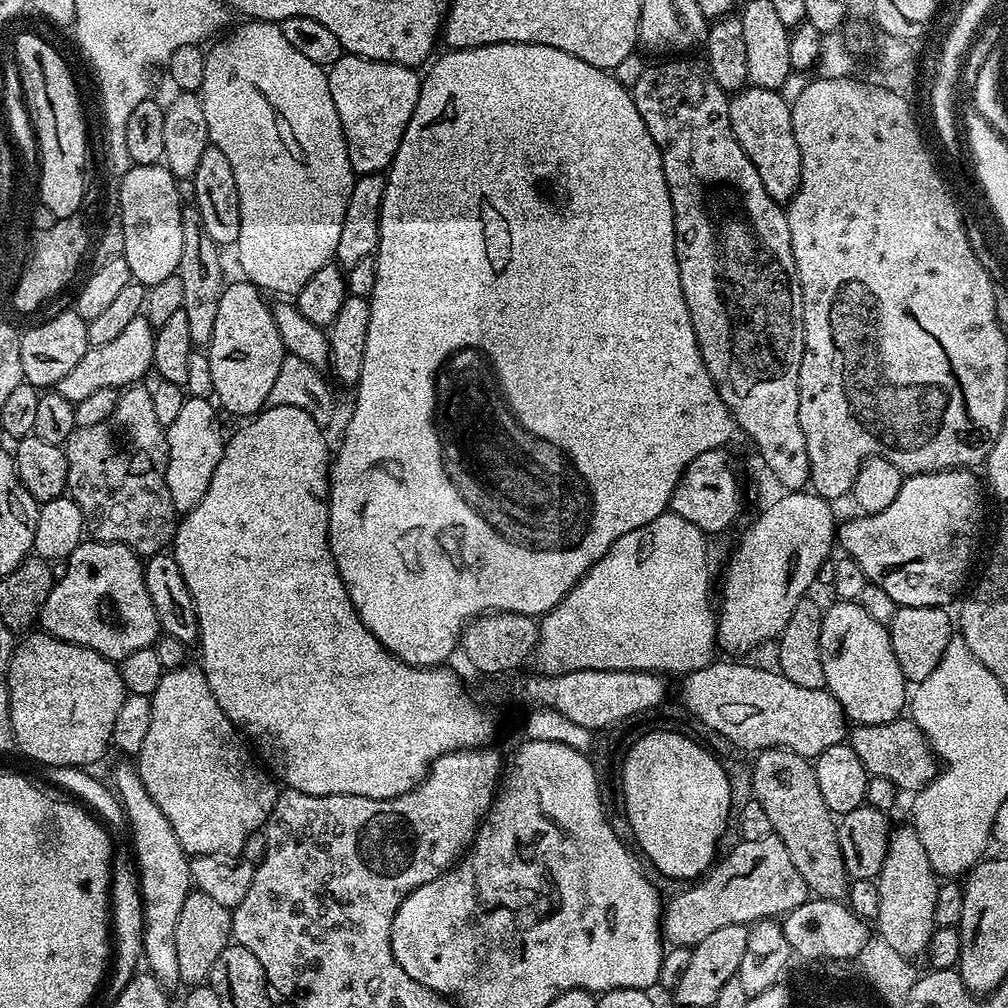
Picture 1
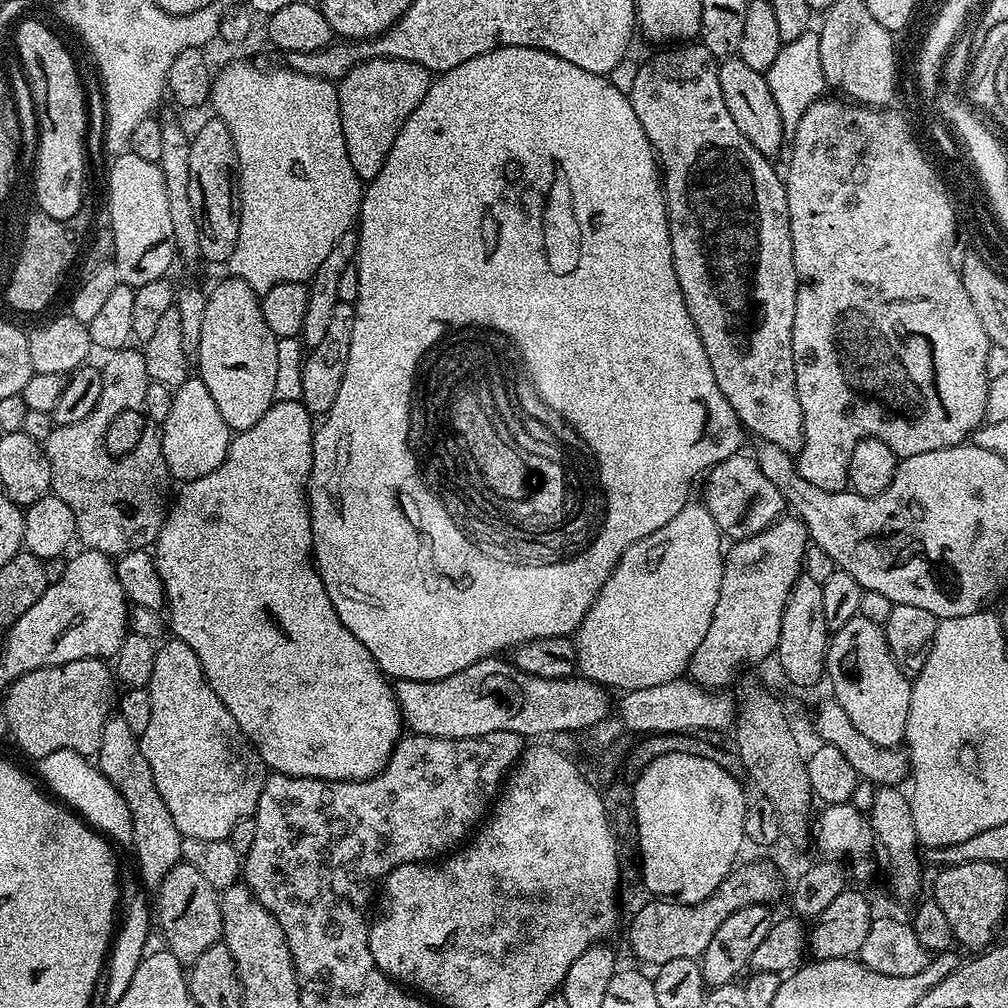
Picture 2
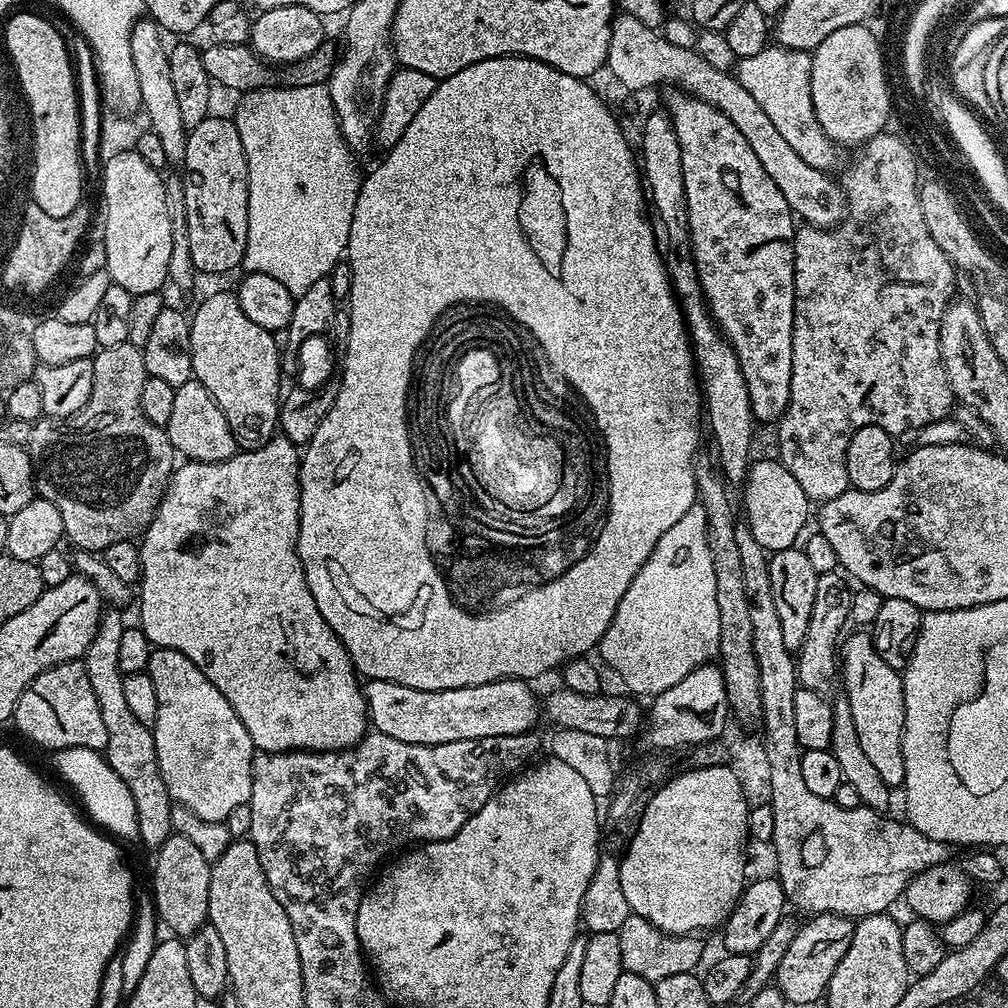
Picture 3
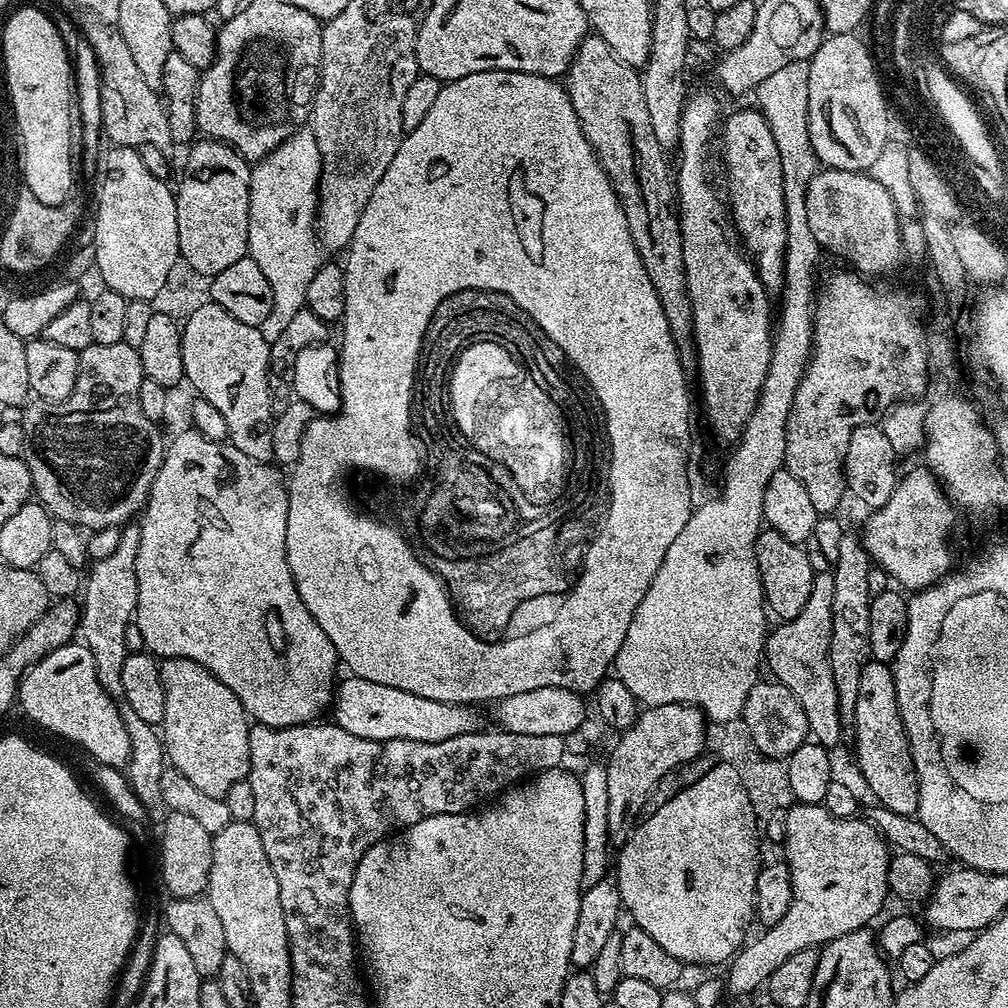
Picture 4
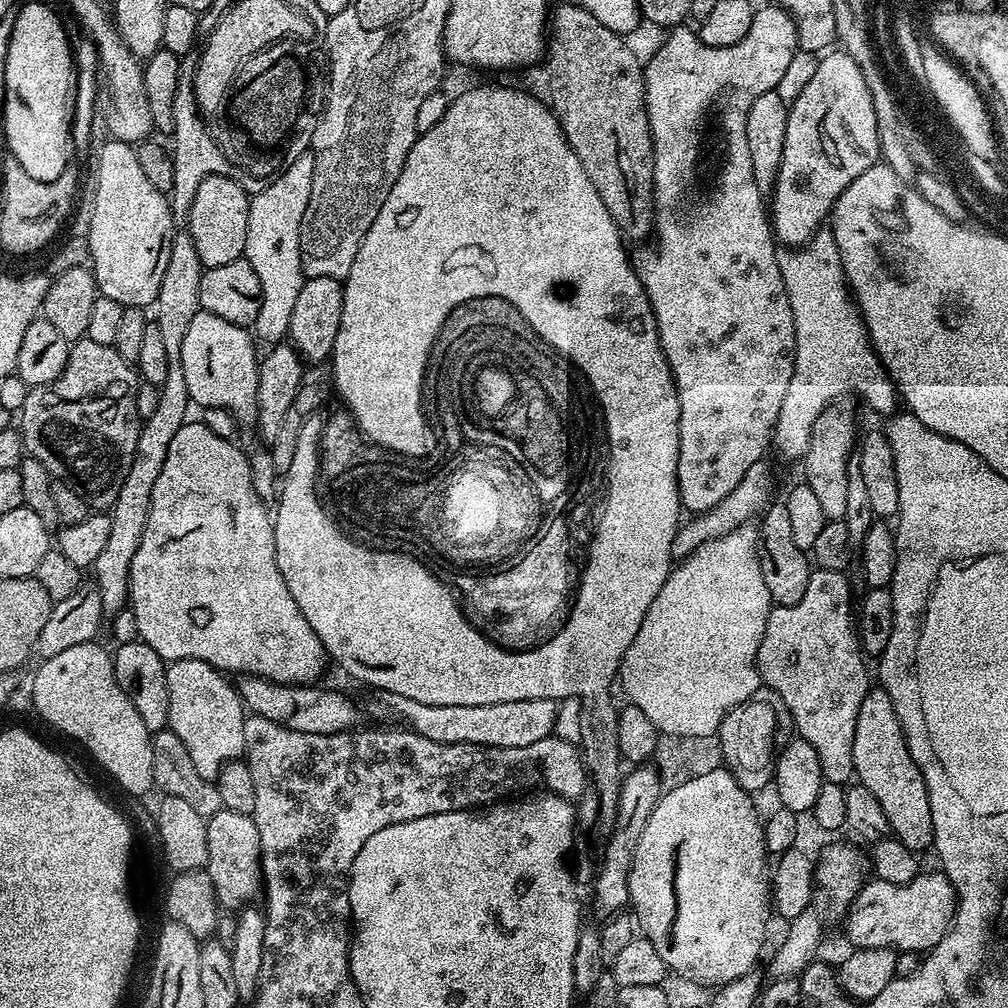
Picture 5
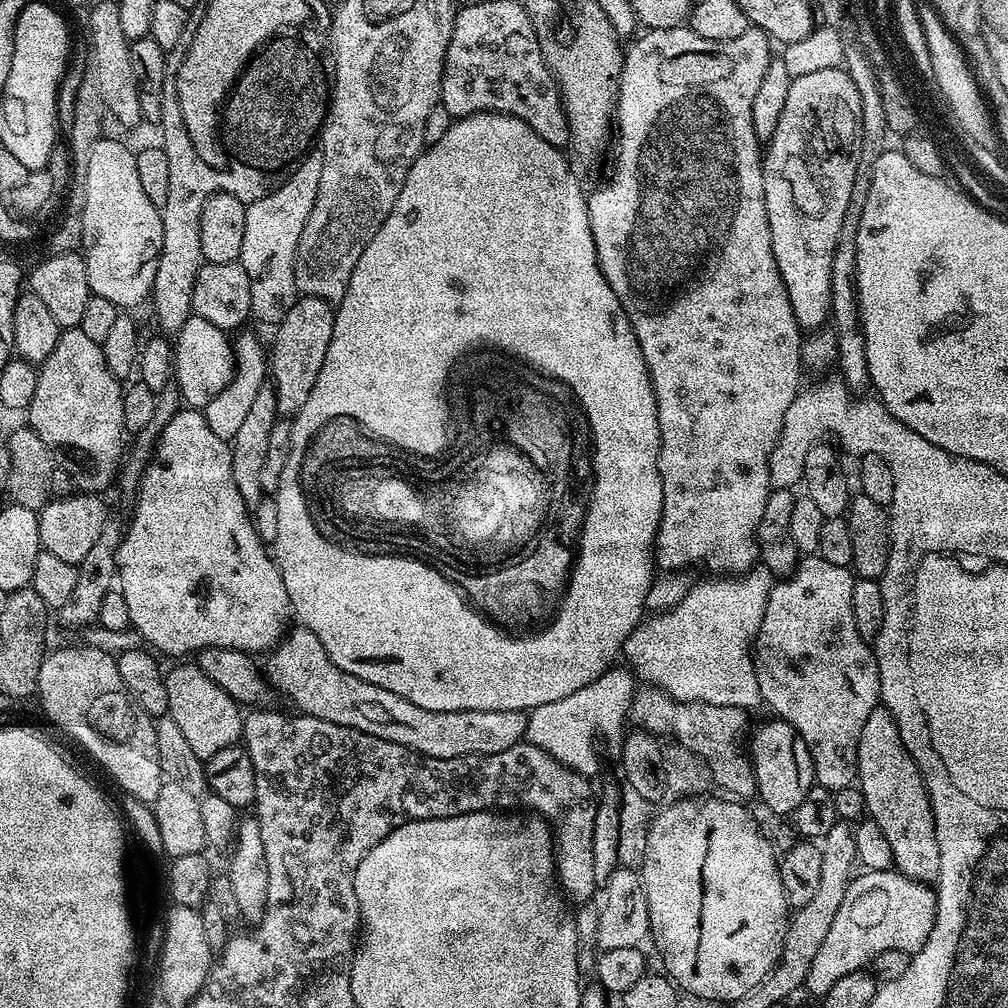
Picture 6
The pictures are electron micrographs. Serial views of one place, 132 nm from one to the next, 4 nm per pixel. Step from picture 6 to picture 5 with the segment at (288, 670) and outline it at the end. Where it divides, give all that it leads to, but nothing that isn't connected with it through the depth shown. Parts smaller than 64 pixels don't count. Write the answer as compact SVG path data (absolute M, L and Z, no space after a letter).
M388 696L388 708L400 720L405 720L407 727L422 738L430 738L430 742L443 744L477 744L478 746L530 746L534 742L542 742L542 738L553 735L556 730L557 701L546 698L530 698L522 702L498 702L490 706L426 706L422 702L414 702L410 698Z

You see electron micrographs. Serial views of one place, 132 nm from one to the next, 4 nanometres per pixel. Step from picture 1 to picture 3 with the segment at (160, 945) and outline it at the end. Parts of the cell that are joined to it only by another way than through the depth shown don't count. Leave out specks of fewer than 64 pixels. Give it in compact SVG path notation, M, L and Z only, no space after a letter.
M108 610L101 615L100 625L94 634L94 642L90 642L88 651L82 657L82 663L90 678L90 686L94 686L94 698L98 698L98 710L102 710L102 722L106 722L108 731L106 759L118 772L119 778L126 782L127 789L134 798L140 831L139 843L144 843L149 850L155 850L164 845L168 837L173 835L174 801L166 790L166 782L162 782L151 727L134 718L126 702L126 693L122 691L125 673L121 672L118 666L118 650L122 646L122 634L126 621L120 616L123 615L116 610Z

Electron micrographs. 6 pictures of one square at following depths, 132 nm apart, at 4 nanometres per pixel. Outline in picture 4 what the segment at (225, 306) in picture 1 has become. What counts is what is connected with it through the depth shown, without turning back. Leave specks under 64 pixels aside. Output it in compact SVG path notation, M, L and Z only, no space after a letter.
M207 302L194 310L182 324L182 362L184 363L184 380L192 383L195 395L199 399L210 402L222 418L226 418L228 431L227 443L232 444L246 458L254 458L265 462L272 460L272 422L274 413L272 399L268 389L268 365L270 363L270 345L268 339L260 333L255 324L238 322L234 314L226 314L222 306Z

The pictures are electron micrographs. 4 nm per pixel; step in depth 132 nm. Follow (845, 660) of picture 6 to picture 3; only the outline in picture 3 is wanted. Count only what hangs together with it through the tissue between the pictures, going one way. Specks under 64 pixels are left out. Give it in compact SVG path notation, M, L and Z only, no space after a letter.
M837 570L830 573L822 573L818 575L818 591L814 594L814 611L810 614L810 630L806 632L806 638L802 642L802 646L800 647L800 651L796 656L796 679L798 681L799 687L809 688L810 690L814 690L815 692L819 692L821 694L827 693L828 683L832 680L832 675L837 675L838 672L838 645L841 643L842 635L840 636L840 631L843 630L844 624L847 625L849 623L848 615L850 614L850 598L853 594L853 589L851 587L848 588L848 584L850 585L850 580L847 575L843 571Z

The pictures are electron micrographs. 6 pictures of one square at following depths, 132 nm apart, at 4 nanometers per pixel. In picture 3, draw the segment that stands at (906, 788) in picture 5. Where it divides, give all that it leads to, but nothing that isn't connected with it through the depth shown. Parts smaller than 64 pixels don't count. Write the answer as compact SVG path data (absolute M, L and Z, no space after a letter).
M856 630L852 637L845 639L838 656L838 668L844 672L842 696L849 700L855 729L862 749L878 770L879 777L890 789L903 785L906 762L902 758L902 738L904 737L904 682L901 673L886 666L874 646L871 635L864 630Z

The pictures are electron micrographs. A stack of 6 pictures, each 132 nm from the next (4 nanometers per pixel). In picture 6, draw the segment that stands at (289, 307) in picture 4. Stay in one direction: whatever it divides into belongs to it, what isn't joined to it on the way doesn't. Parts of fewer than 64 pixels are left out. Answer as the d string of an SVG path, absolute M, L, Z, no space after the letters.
M309 151L293 167L284 183L279 184L273 192L268 192L261 200L249 203L246 207L246 238L242 238L242 254L238 262L250 278L252 316L269 326L275 326L282 318L286 318L286 310L290 310L290 306L294 306L296 301L298 293L294 282L294 266L296 265L298 238L302 238L302 226L306 226L306 218L310 218L314 198L318 198L318 181L322 179L323 165L323 151Z

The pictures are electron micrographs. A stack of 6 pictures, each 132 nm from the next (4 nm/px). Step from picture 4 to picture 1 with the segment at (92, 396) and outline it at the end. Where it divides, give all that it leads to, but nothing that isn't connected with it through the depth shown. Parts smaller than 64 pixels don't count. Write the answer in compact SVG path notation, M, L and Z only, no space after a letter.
M129 386L119 393L116 397L116 405L106 418L106 422L98 422L98 426L86 426L85 428L76 428L69 437L67 443L63 445L66 454L66 466L68 467L68 486L67 495L71 497L84 516L84 527L87 535L94 540L101 540L107 544L121 544L129 550L136 553L141 558L147 558L154 555L155 552L165 551L171 545L173 536L176 535L176 525L178 523L178 513L174 502L170 498L170 490L166 486L166 462L168 461L168 442L165 429L158 422L158 417L154 414L154 402L152 401L151 391L144 386Z

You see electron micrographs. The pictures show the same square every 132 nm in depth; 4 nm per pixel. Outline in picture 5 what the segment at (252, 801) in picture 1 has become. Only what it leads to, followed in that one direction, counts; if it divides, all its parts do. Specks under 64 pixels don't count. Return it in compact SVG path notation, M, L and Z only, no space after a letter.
M173 660L168 664L166 686L170 694L170 714L168 728L186 745L186 751L194 761L194 767L202 778L215 781L218 773L232 760L239 760L244 756L244 717L246 709L240 701L240 694L236 691L235 683L219 668L212 668L201 660Z

